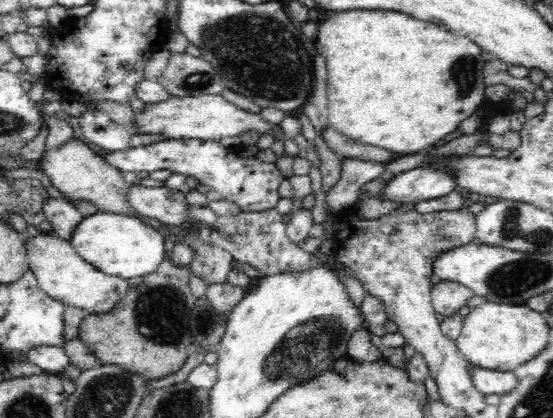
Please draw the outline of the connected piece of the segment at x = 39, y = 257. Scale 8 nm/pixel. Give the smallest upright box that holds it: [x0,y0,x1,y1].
[26,232,130,316]

